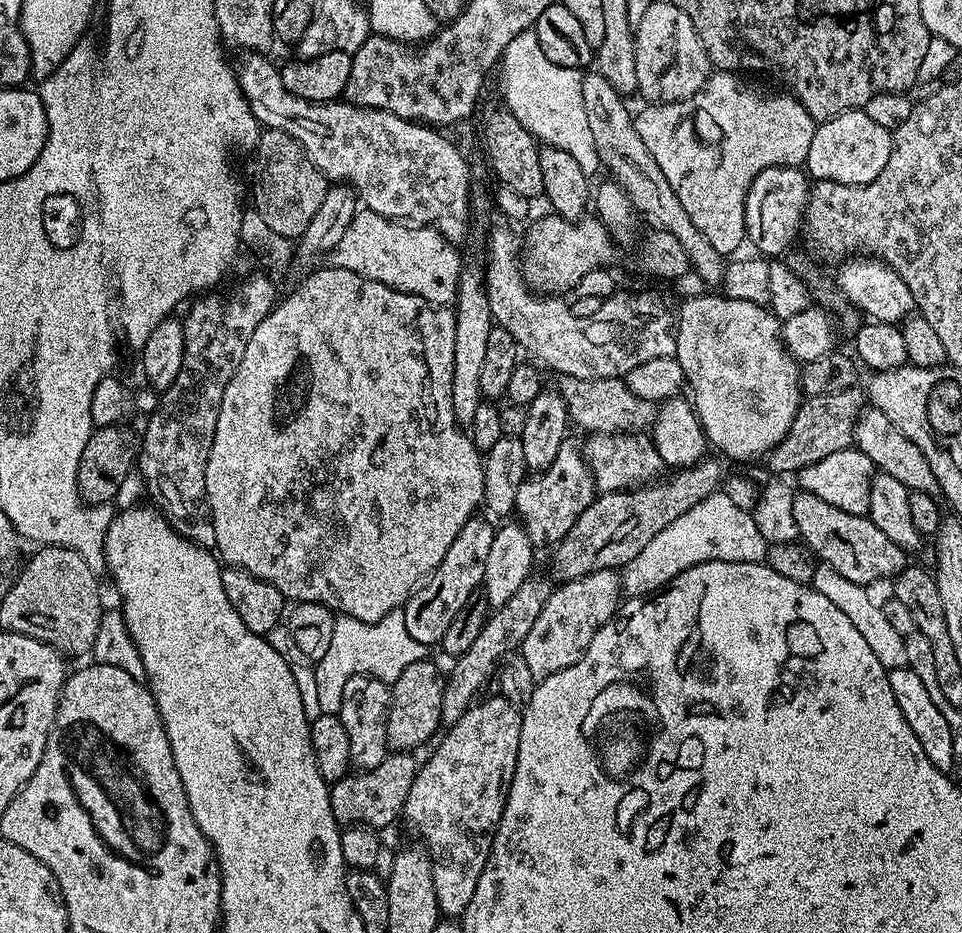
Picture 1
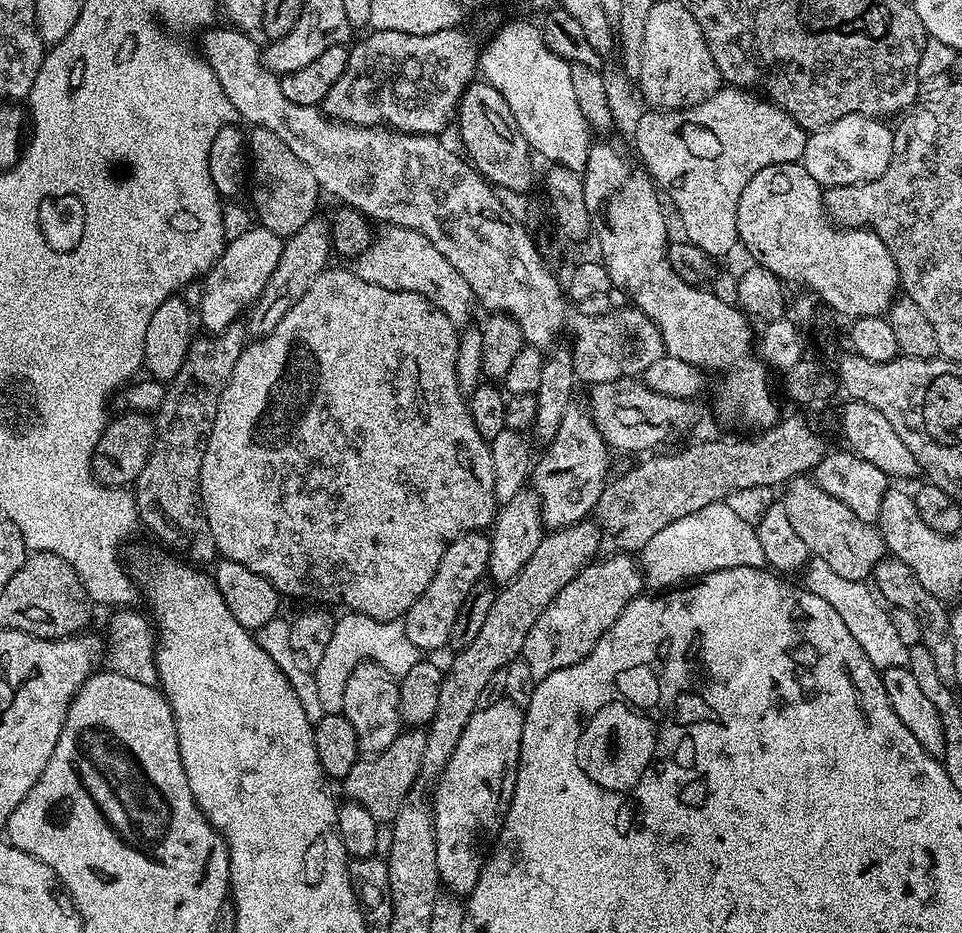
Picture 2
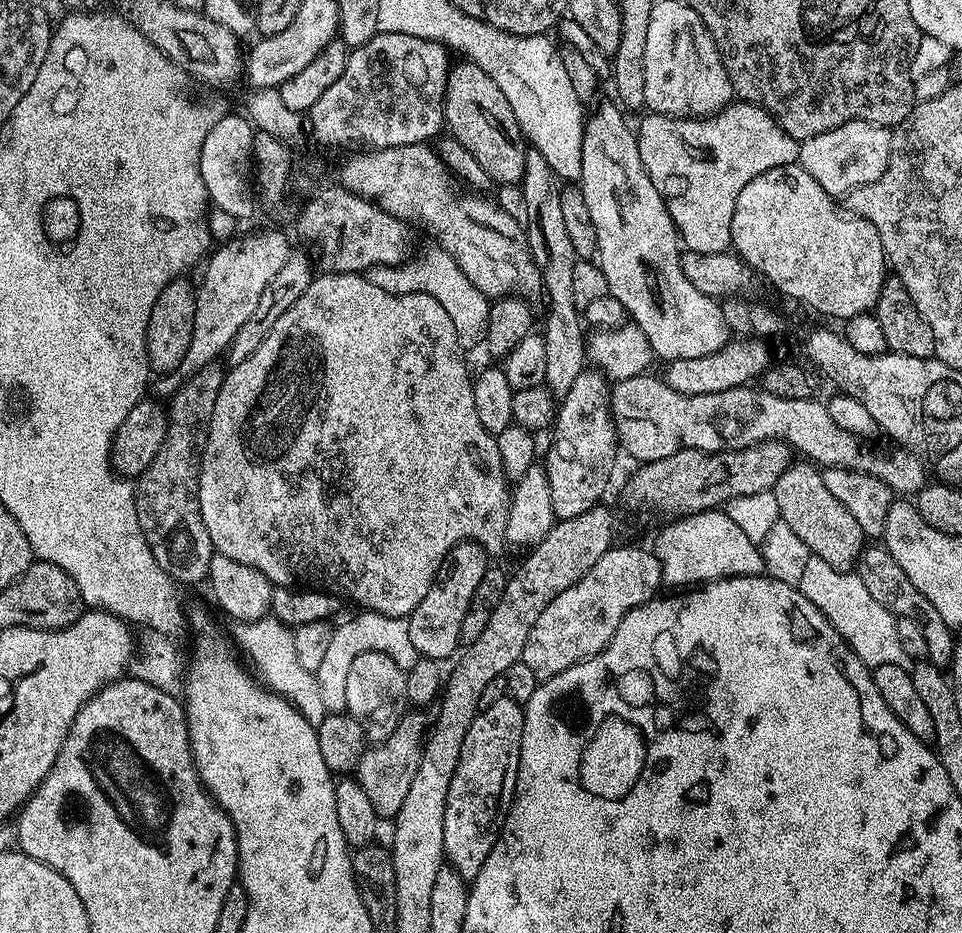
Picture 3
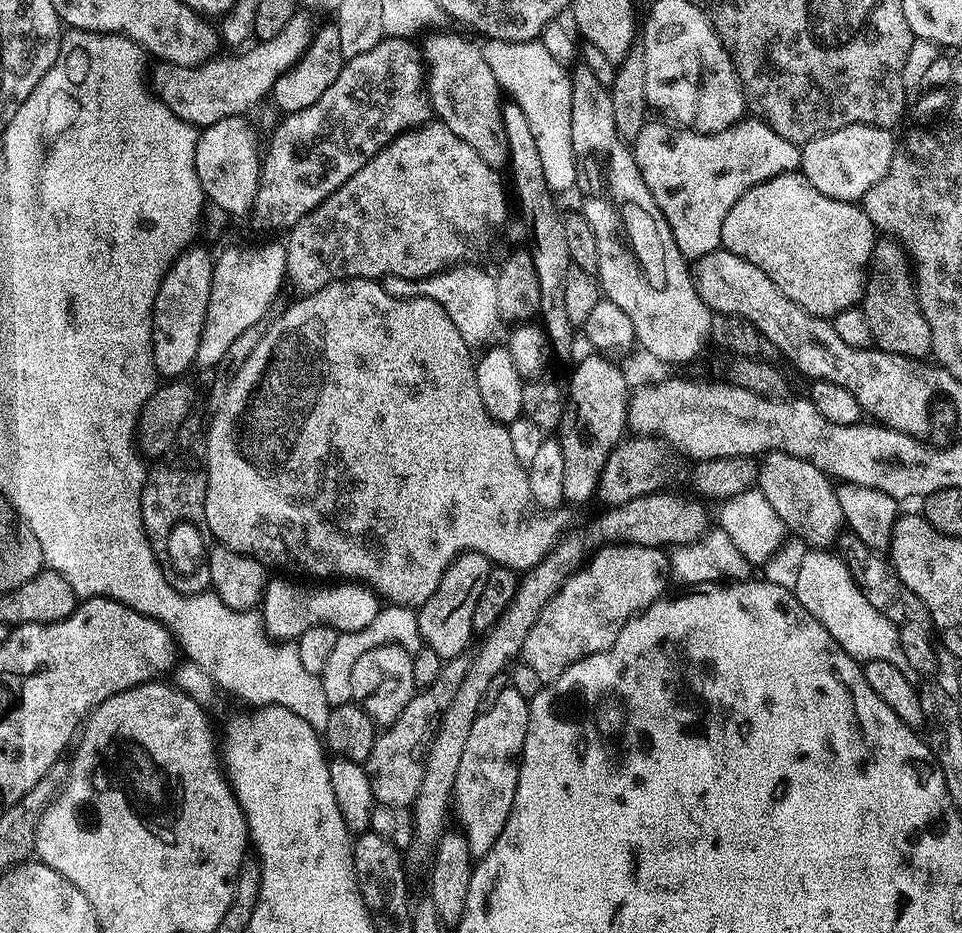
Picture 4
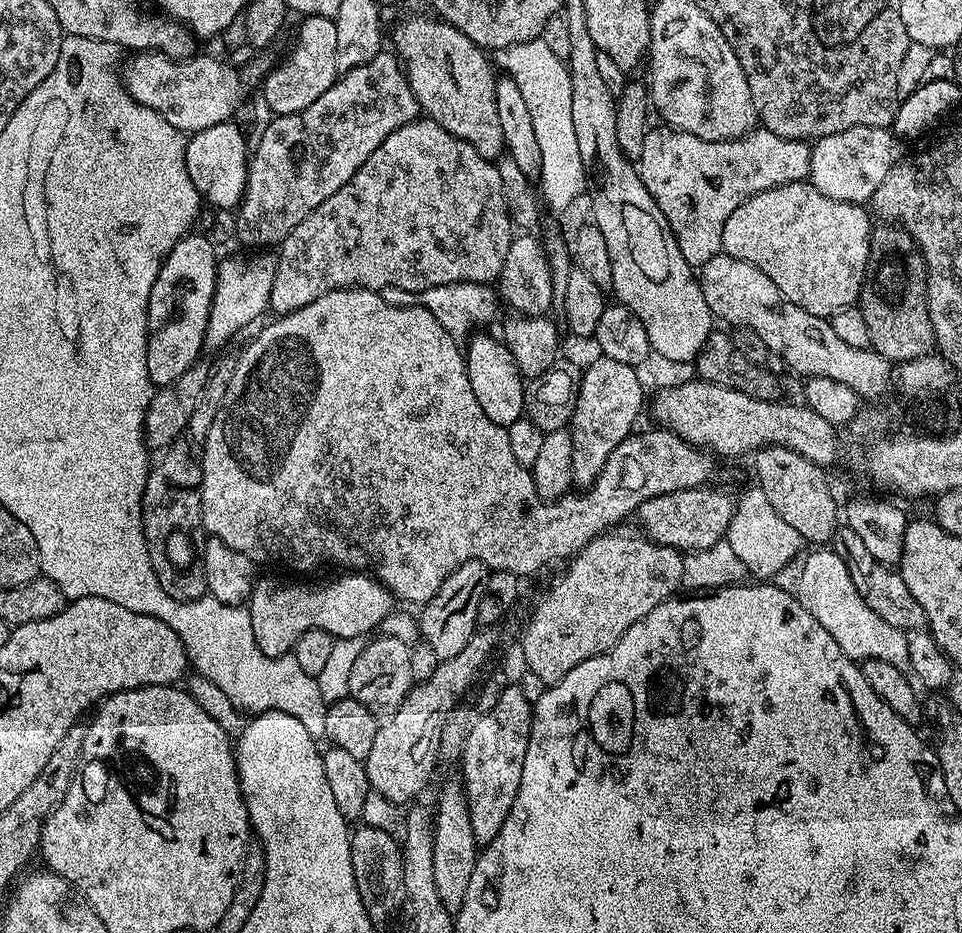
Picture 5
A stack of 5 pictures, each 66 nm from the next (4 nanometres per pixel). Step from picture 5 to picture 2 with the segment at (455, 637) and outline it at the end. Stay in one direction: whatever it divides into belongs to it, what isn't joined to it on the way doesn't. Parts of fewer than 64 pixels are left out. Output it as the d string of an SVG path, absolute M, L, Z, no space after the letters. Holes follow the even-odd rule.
M483 531L468 532L449 543L438 562L438 570L430 586L426 586L418 602L414 602L414 606L410 606L410 610L402 618L406 638L410 638L410 642L414 642L421 653L432 654L428 652L436 652L449 643L455 619L458 618L467 595L478 581L485 579L489 558L490 539Z

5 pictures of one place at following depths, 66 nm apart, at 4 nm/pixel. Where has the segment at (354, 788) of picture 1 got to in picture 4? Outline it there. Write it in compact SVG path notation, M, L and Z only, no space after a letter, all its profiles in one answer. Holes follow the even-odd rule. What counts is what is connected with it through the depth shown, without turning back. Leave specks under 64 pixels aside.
M467 655L456 656L447 661L441 667L438 678L433 684L419 689L416 695L410 698L410 702L406 702L406 710L402 710L402 714L398 714L394 723L387 725L377 735L368 759L363 763L377 805L407 809L416 800L418 786L422 784L427 746L432 740L433 731L442 718L446 706L450 706L455 691L462 684L468 662Z

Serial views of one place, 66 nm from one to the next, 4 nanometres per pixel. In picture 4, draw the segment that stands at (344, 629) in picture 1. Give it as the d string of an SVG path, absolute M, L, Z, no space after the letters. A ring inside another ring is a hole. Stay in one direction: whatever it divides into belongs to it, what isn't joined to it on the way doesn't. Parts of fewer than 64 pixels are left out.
M399 606L381 607L379 614L368 626L362 626L362 630L353 632L341 632L334 642L334 650L326 661L324 672L319 675L322 682L322 690L326 693L326 702L333 708L342 706L352 700L350 694L350 670L354 670L354 662L366 654L366 650L374 650L378 646L387 644L400 644L405 649L411 649L411 644L421 643L420 632L417 630L416 612L410 608Z

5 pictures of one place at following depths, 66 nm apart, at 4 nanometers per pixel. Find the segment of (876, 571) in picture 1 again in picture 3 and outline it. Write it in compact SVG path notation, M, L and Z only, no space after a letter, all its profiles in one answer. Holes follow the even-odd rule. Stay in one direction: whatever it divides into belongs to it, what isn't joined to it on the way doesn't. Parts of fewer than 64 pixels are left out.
M811 462L789 464L782 478L778 478L774 491L780 519L802 538L811 555L823 558L830 562L830 566L843 572L857 567L860 554L866 547L864 531L850 510L846 510L830 490L826 490L823 471L817 465Z

